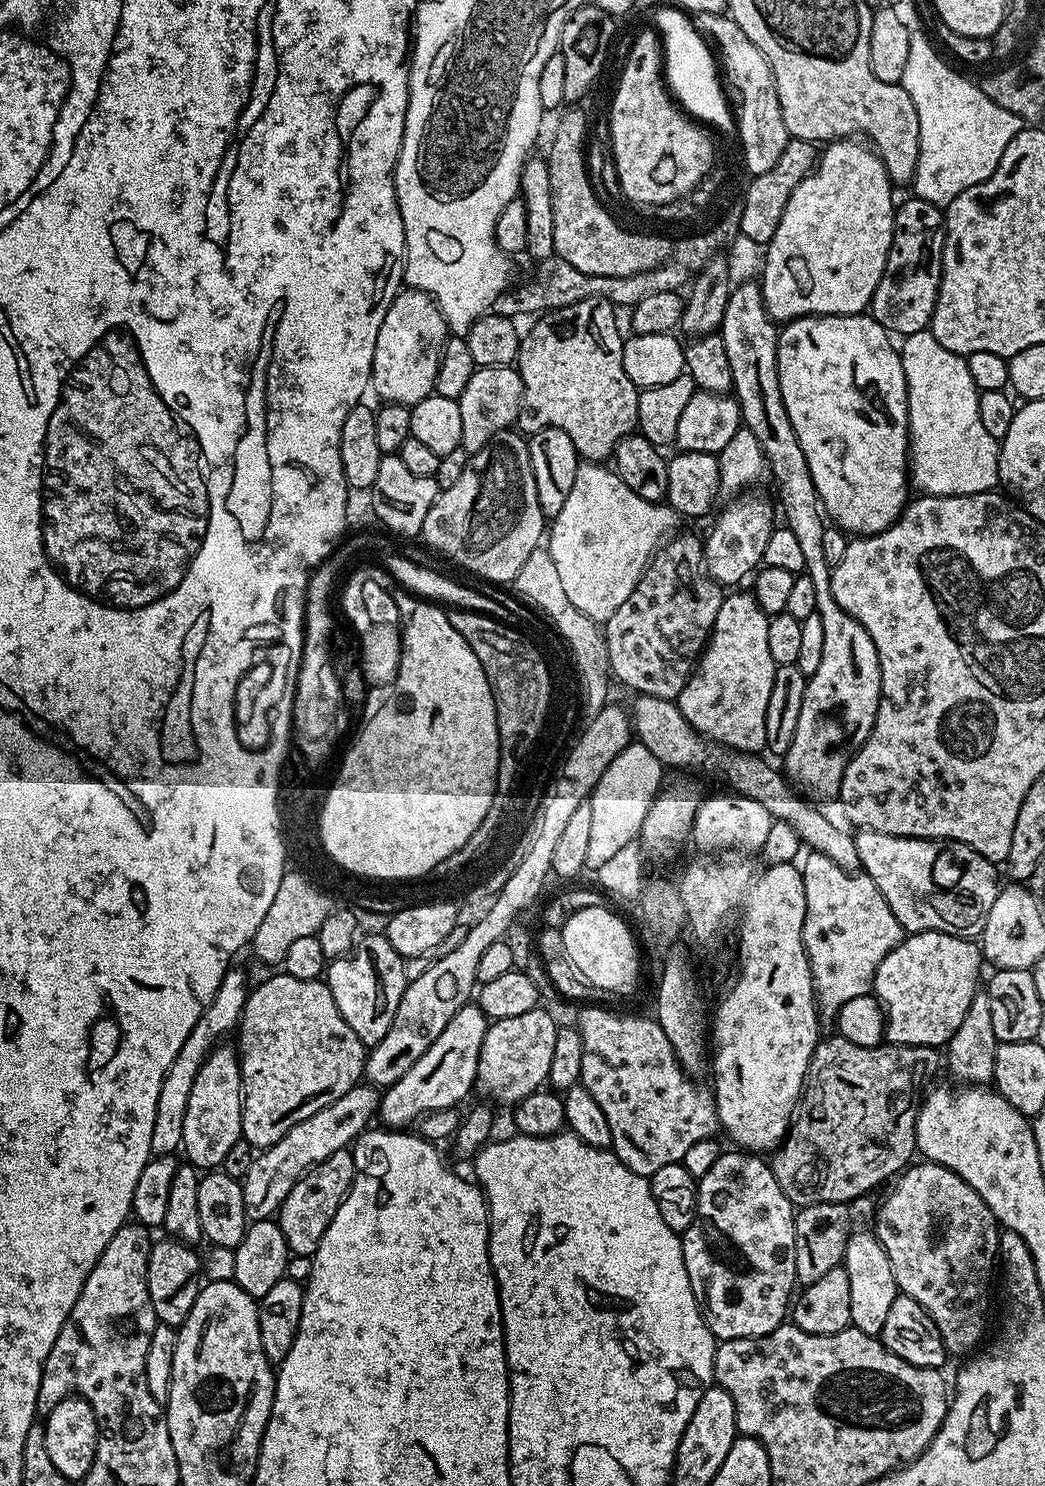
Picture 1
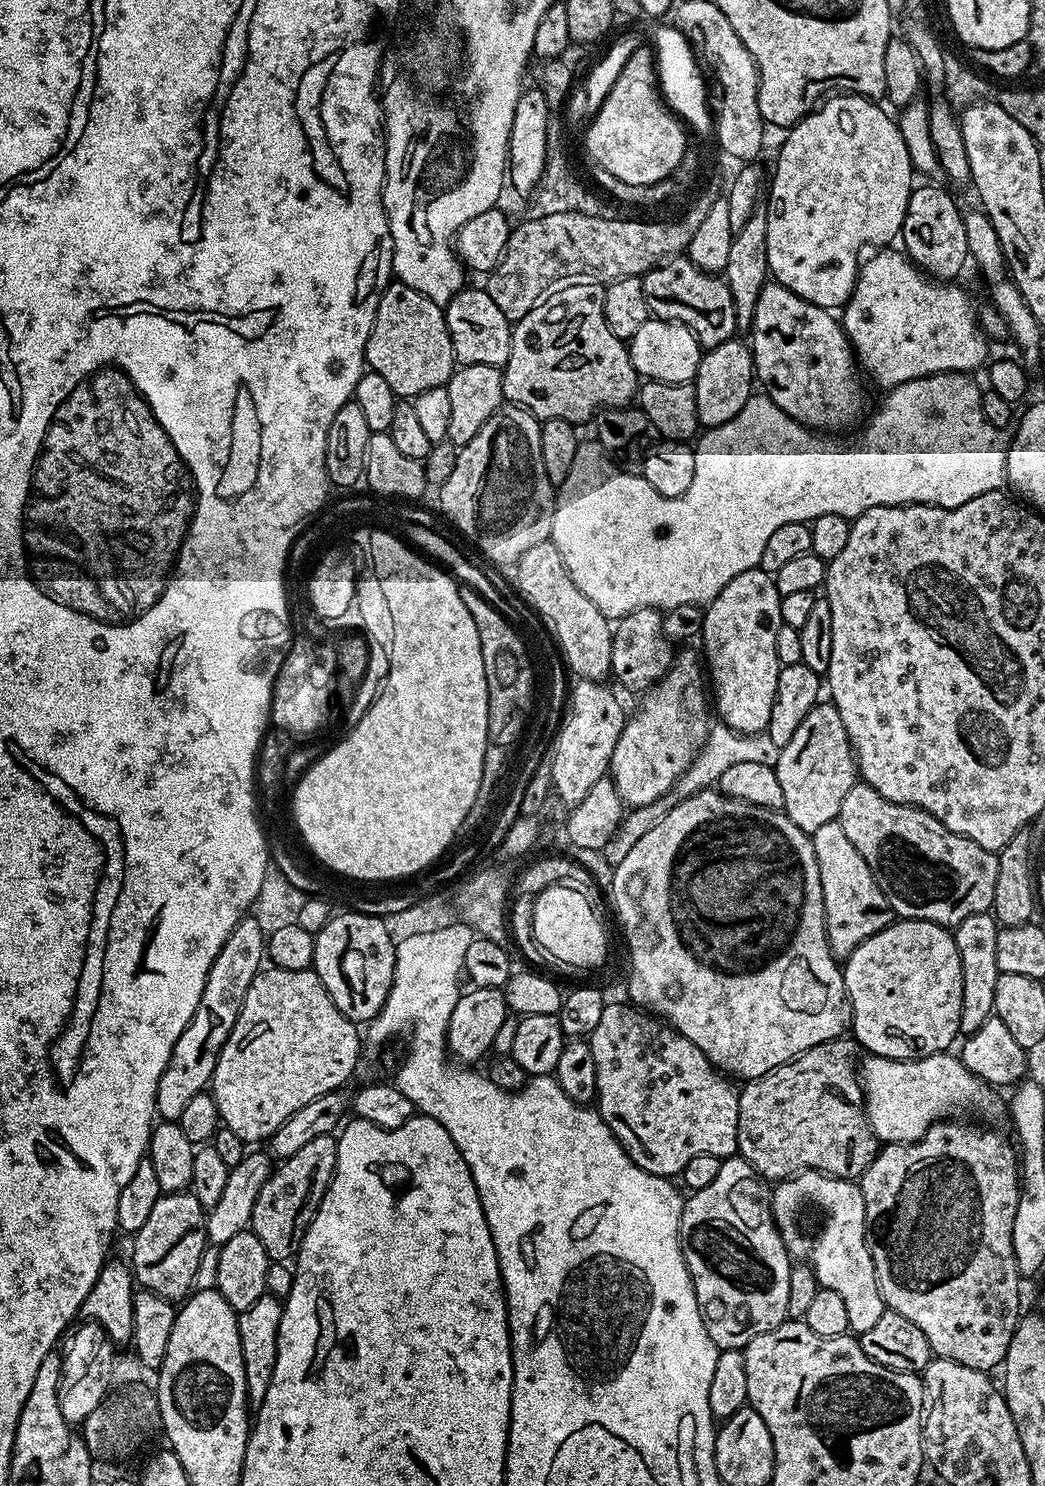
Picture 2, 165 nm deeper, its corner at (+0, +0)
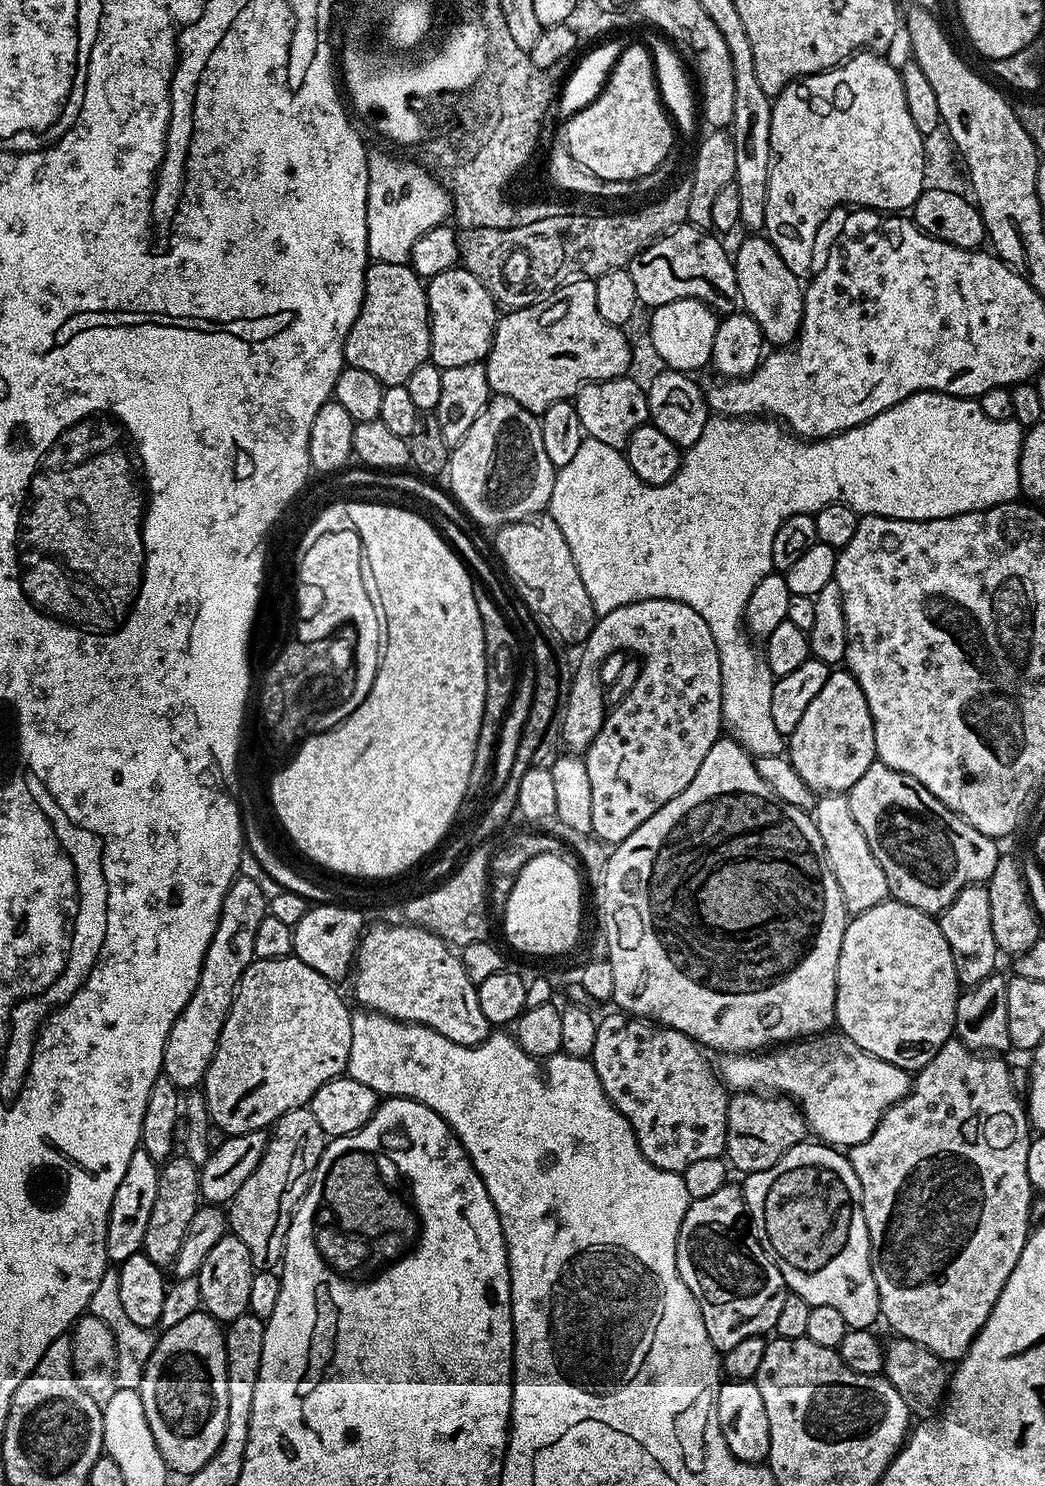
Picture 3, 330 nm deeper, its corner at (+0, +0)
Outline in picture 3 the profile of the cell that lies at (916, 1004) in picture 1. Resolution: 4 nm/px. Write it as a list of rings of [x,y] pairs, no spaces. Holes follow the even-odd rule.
[[[886,899],[878,906],[872,906],[865,912],[857,912],[849,919],[844,937],[842,938],[842,950],[838,958],[838,974],[836,975],[836,1022],[835,1027],[843,1035],[848,1036],[858,1047],[890,1062],[899,1068],[905,1068],[910,1074],[915,1074],[942,1050],[947,1040],[953,1039],[956,1026],[956,999],[960,997],[962,985],[956,977],[954,970],[954,954],[950,954],[950,942],[946,942],[946,934],[942,934],[940,921],[935,915],[918,910],[914,906],[906,906],[900,900]]]

